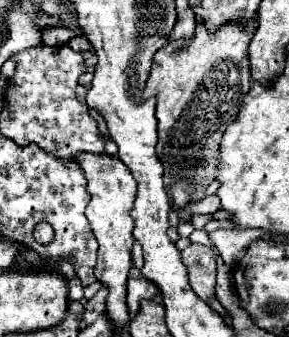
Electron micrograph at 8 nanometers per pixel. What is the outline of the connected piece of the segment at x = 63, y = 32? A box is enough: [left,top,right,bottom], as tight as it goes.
[43,25,83,46]

